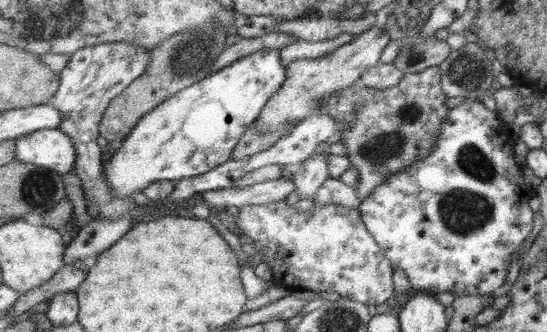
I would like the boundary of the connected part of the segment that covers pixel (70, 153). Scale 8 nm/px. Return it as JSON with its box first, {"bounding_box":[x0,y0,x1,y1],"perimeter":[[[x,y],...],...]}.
{"bounding_box":[16,129,78,175],"perimeter":[[[44,129],[16,139],[16,156],[20,162],[55,169],[61,175],[75,170],[78,152],[75,141],[60,129]]]}

